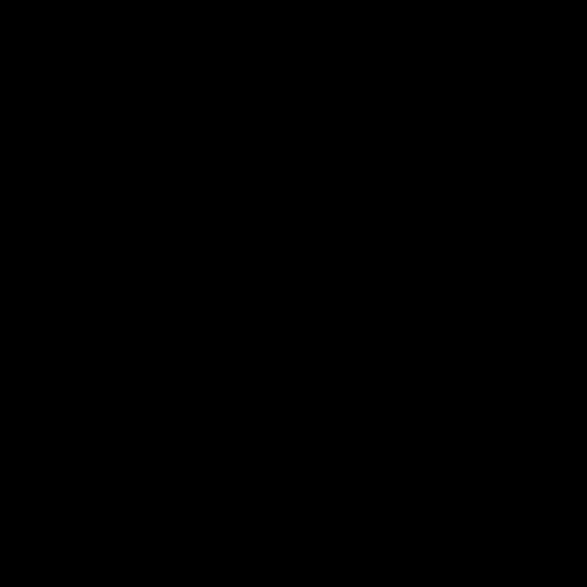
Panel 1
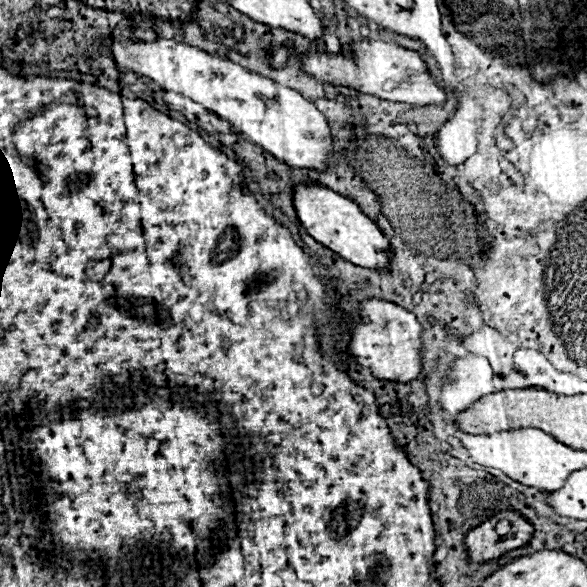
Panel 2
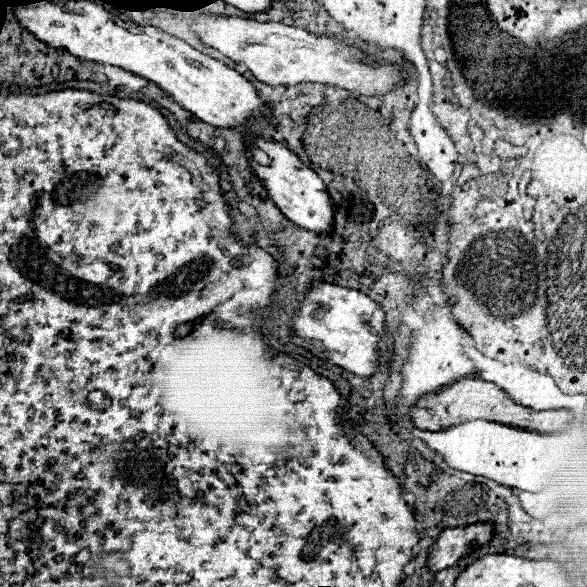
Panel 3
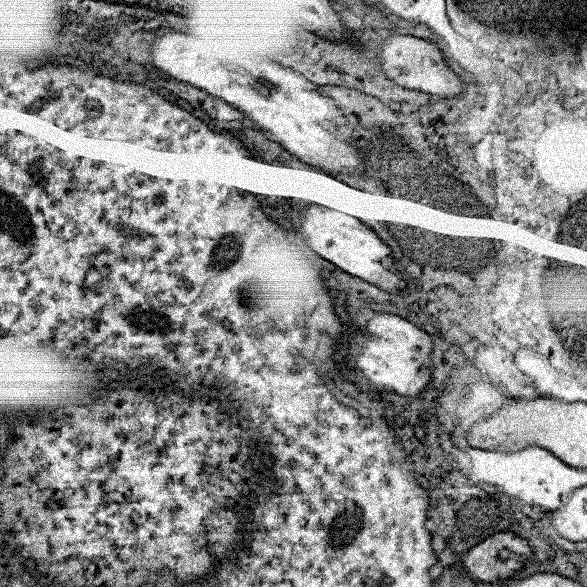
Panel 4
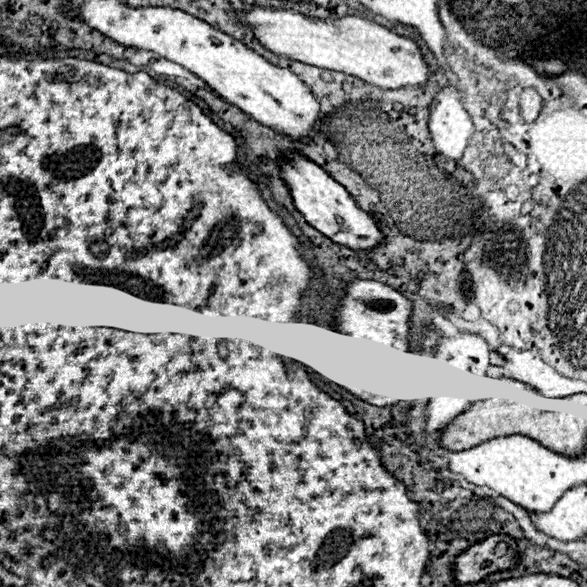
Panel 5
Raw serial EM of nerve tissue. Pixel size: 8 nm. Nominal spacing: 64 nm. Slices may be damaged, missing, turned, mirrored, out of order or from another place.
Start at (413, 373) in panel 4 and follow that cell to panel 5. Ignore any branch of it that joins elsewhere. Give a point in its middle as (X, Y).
(375, 316)

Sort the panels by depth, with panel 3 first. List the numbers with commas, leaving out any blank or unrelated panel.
3, 5, 2, 4

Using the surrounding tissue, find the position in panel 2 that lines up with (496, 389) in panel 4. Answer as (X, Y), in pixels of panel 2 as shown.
(499, 380)

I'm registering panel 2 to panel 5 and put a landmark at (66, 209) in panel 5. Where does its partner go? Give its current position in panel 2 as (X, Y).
(64, 231)

